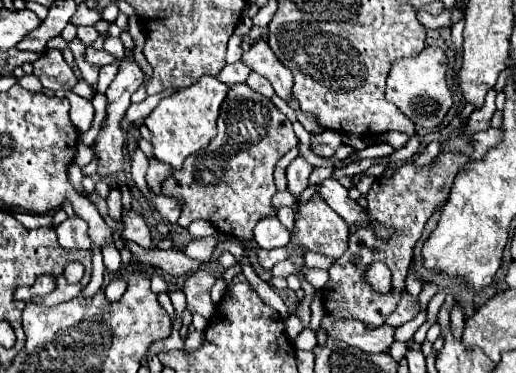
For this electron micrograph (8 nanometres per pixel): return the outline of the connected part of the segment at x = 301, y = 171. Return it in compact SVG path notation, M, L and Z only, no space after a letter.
M297 155L291 165L287 167L287 183L289 183L289 191L295 195L295 199L299 199L299 193L309 185L309 175L313 171L313 165L309 165L301 155Z

